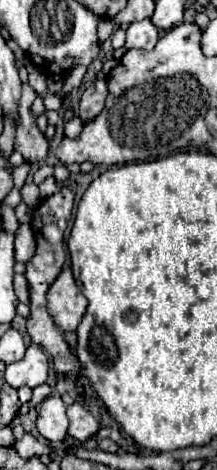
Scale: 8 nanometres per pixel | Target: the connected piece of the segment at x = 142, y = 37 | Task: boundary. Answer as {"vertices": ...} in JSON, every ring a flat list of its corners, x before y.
{"vertices":[[145,18,141,22,133,22,127,28,125,50,131,50,131,48,151,50,151,48,155,48,157,40,159,40,159,30,153,26,153,22,149,18]]}

